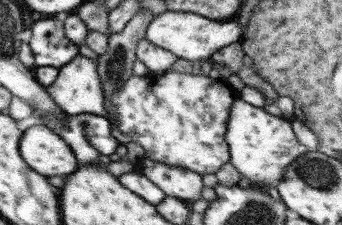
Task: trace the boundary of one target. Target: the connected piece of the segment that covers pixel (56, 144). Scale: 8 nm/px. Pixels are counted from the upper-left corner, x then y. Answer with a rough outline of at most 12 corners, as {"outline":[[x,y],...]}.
{"outline":[[44,126],[20,136],[20,158],[42,176],[76,170],[66,142]]}

